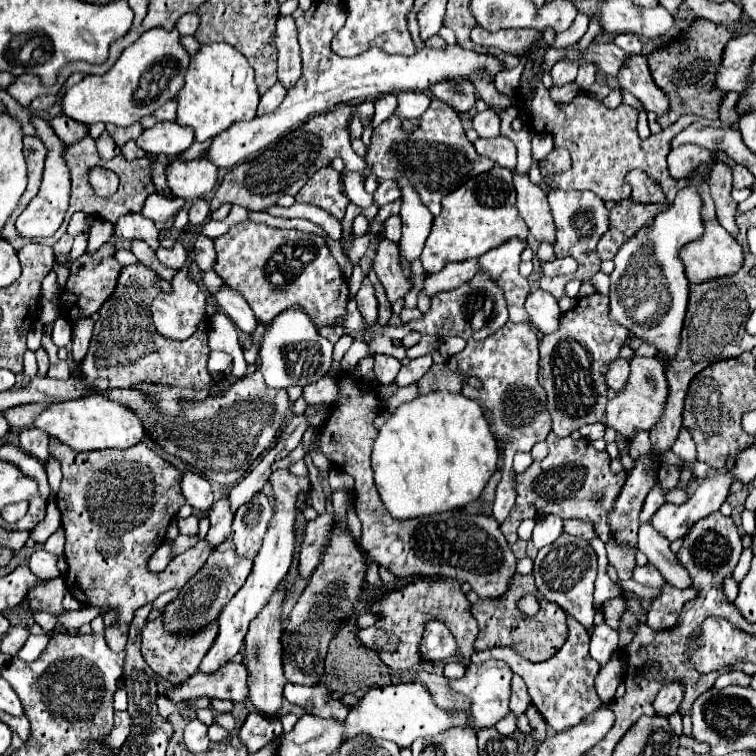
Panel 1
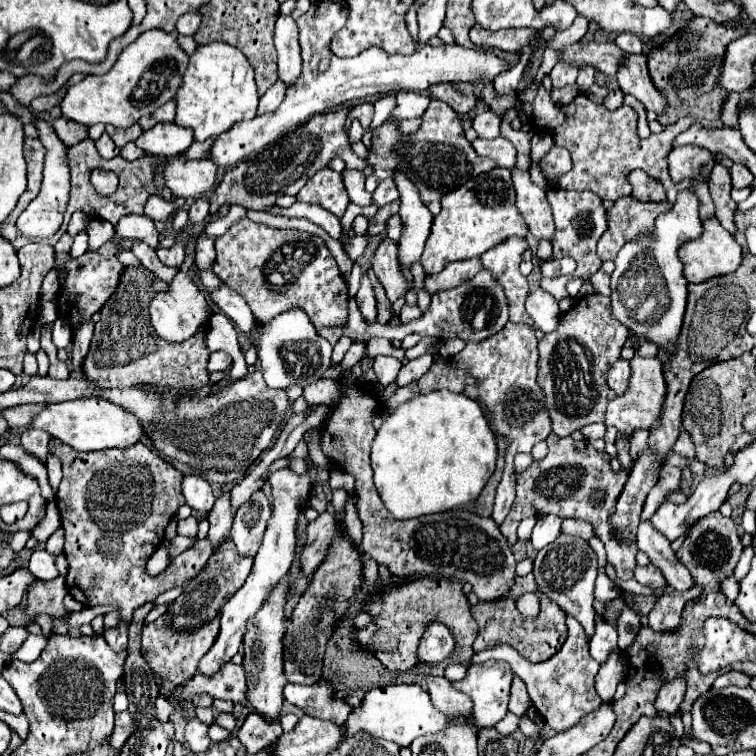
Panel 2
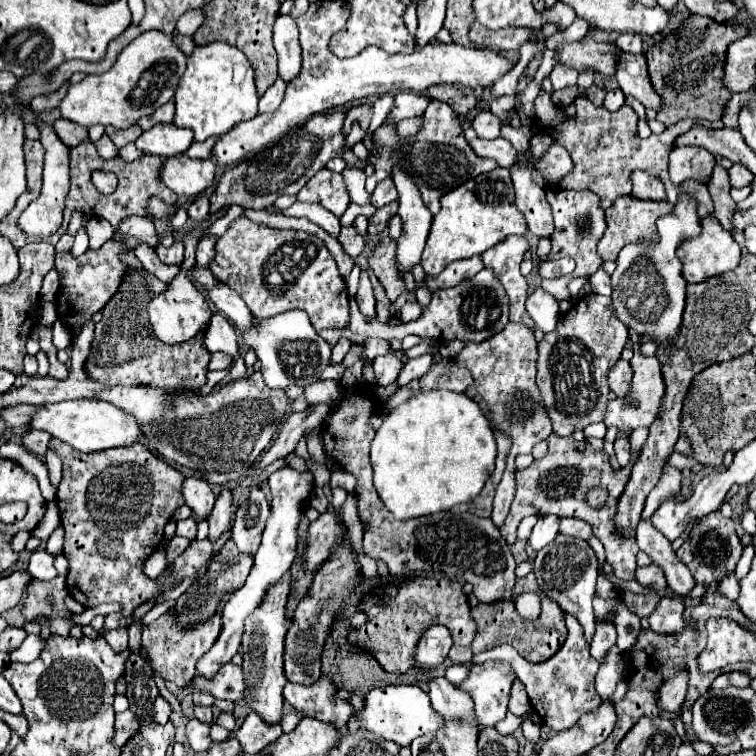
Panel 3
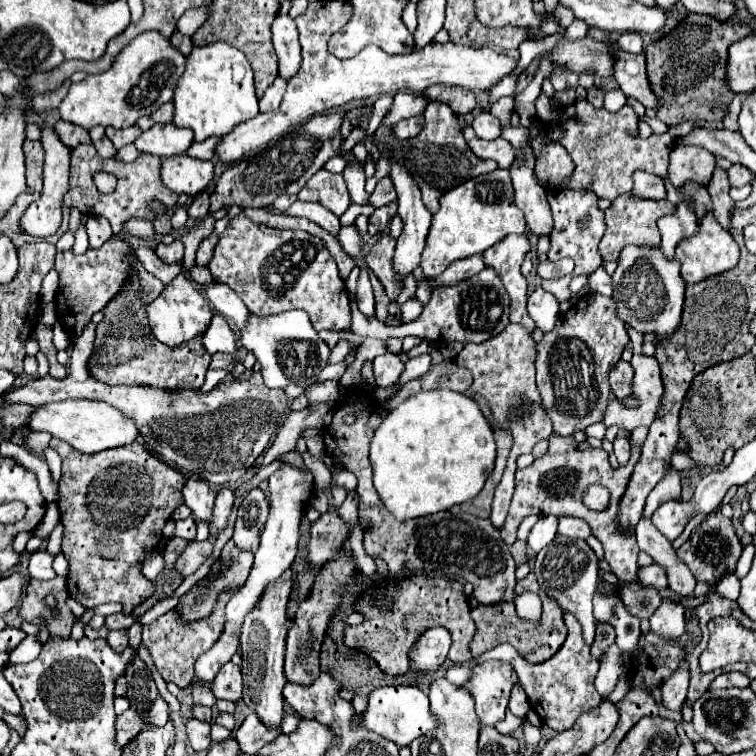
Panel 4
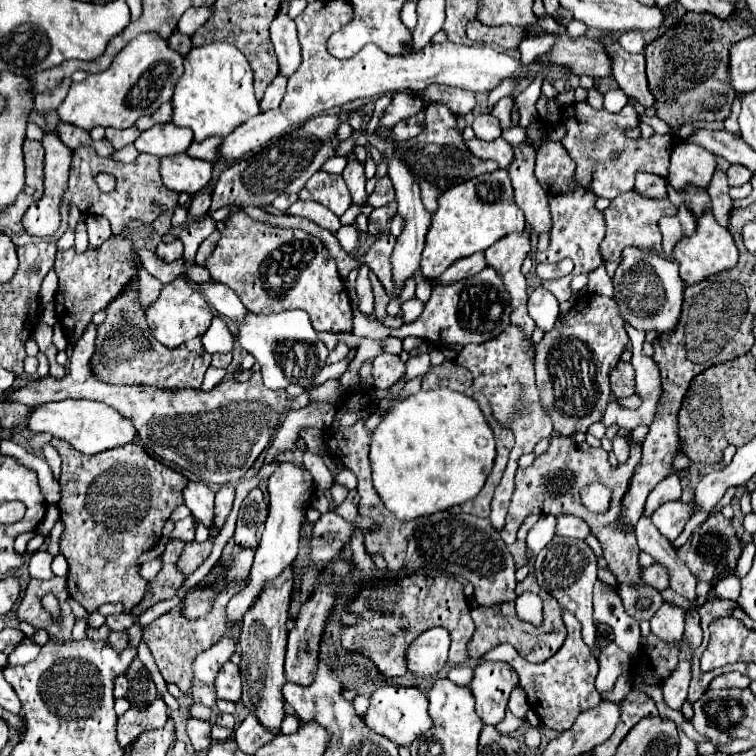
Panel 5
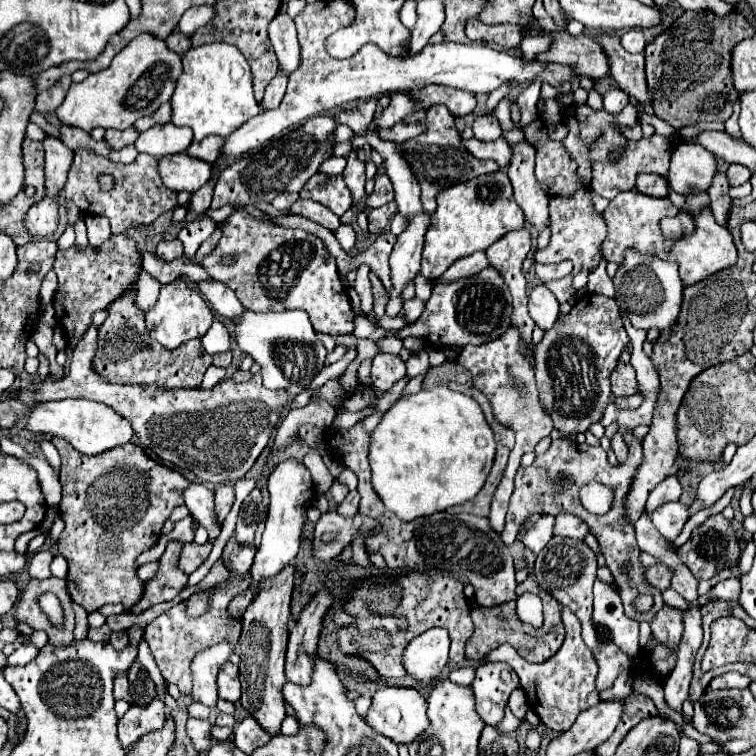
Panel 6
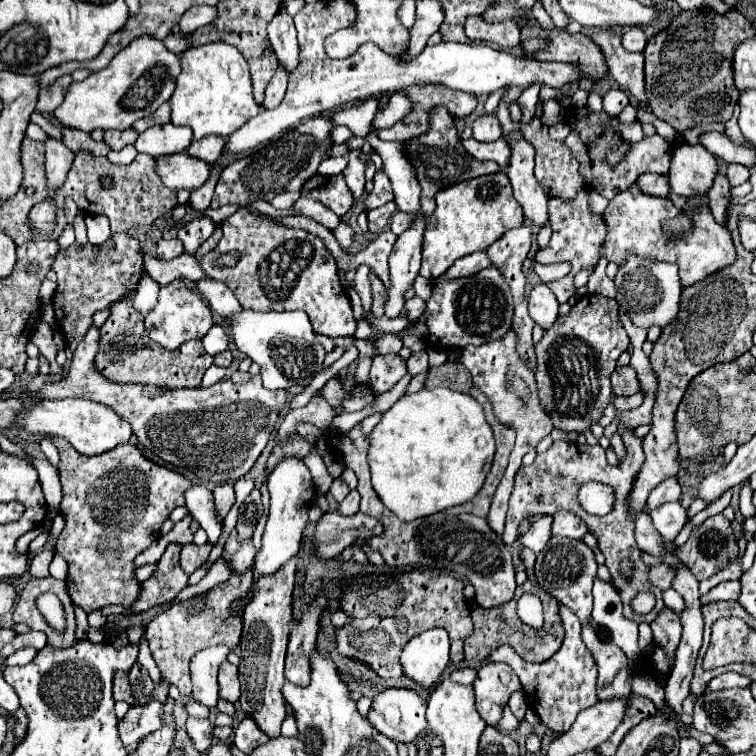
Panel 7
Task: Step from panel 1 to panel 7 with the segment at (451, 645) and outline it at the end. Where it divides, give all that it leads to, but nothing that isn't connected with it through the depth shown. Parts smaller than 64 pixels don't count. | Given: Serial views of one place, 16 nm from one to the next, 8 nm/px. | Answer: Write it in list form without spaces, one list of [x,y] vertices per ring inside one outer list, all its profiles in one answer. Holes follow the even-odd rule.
[[[444,628],[426,630],[422,636],[410,640],[404,648],[400,662],[404,664],[404,674],[416,680],[424,690],[432,688],[442,670],[448,664],[450,652],[450,638]]]

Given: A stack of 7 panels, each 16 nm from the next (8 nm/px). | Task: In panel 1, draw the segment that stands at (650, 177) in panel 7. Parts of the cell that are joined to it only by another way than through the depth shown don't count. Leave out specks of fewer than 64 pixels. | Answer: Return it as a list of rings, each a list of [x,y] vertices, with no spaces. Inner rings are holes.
[[[632,170],[626,174],[626,182],[632,186],[632,200],[640,204],[664,204],[666,196],[654,180],[650,180],[644,172]]]

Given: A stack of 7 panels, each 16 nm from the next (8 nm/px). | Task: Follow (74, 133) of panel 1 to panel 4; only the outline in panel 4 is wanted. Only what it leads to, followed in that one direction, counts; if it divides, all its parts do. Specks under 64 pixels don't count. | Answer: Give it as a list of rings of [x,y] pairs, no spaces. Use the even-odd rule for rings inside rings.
[[[58,120],[58,122],[54,124],[54,130],[56,130],[58,138],[60,138],[68,148],[76,148],[76,146],[82,144],[82,142],[92,142],[86,128],[78,128],[76,124],[68,124],[68,122],[64,122],[64,120]]]

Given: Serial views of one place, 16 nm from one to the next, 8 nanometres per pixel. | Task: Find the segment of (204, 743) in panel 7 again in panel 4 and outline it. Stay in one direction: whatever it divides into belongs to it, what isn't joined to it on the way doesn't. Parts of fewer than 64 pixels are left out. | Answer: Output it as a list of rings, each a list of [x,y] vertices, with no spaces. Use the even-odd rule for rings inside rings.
[[[196,718],[188,720],[186,724],[186,734],[188,734],[188,740],[190,740],[190,746],[196,750],[196,752],[206,752],[212,744],[210,740],[210,724],[206,722],[200,722]]]

